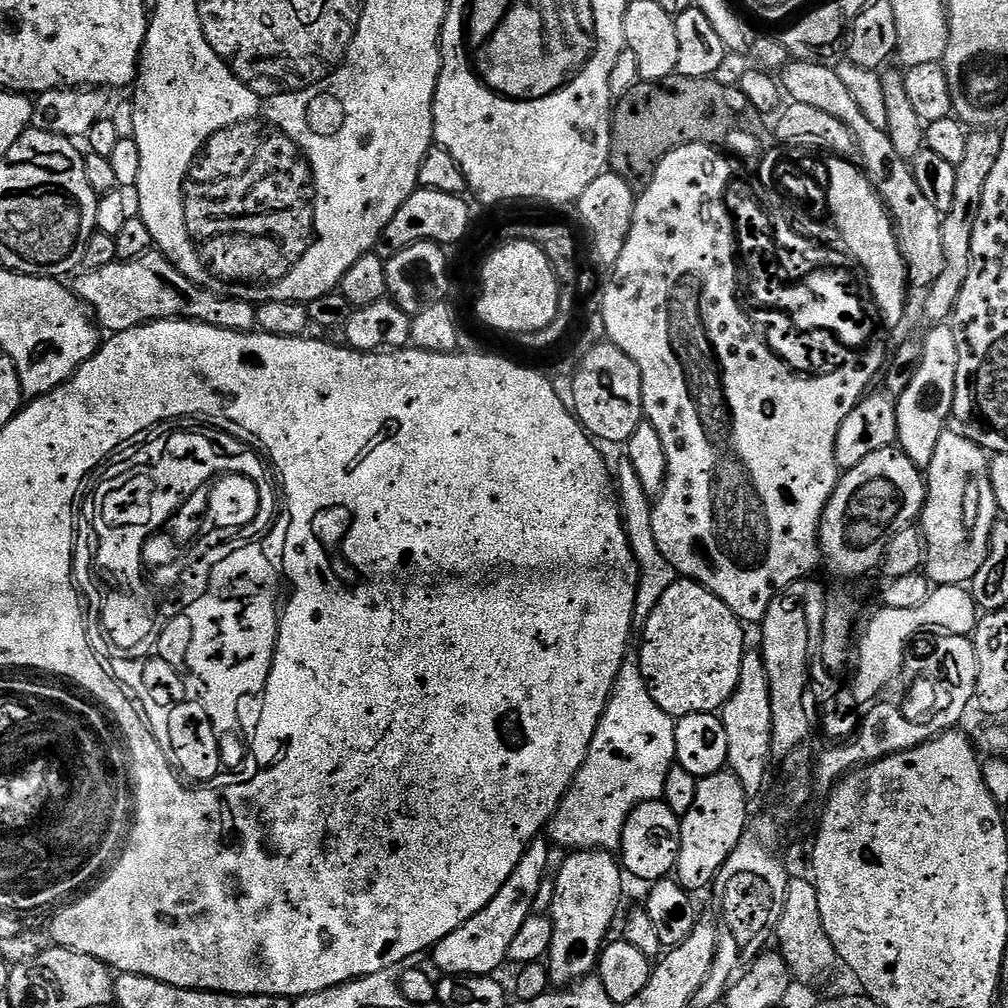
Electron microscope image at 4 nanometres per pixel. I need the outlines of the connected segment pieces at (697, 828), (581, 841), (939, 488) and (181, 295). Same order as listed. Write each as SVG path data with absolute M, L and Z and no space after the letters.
M715 772L699 777L698 794L694 806L680 817L680 849L676 859L675 879L688 892L699 894L715 881L722 866L738 846L745 832L749 831L748 804L750 797L742 790L742 782L733 772Z
M629 658L624 661L622 670L618 670L618 678L612 687L608 705L598 722L598 730L594 730L586 762L582 762L574 782L566 790L558 810L548 822L546 832L551 843L567 850L619 849L626 820L642 802L663 797L666 778L675 763L676 720L666 714L666 710L662 710L662 706L658 706L654 698L650 698L646 678L642 678L639 659Z
M944 431L934 446L934 458L926 469L928 496L918 517L926 549L926 576L936 586L967 585L975 578L988 557L992 527L998 523L989 453L963 431L952 431Z
M153 250L133 260L117 260L110 266L89 268L81 271L76 278L76 284L74 283L76 295L90 309L99 327L104 330L109 328L107 331L112 334L125 332L137 328L139 324L149 324L155 320L197 320L199 324L209 324L235 332L250 332L257 327L257 305L250 303L249 300L235 300L232 296L222 296L218 292L203 288L201 284L195 284L193 280L186 278L186 274L179 272L173 266L171 259L159 250Z

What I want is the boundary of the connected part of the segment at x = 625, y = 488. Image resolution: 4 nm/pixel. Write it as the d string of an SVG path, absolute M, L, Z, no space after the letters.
M626 454L621 455L620 461L614 464L614 483L620 511L624 517L624 529L632 552L636 556L636 565L640 568L640 580L636 583L634 614L635 623L643 626L650 618L650 614L654 614L654 606L662 602L662 594L666 594L666 590L670 590L670 586L678 578L678 573L674 570L674 566L670 566L670 562L666 562L666 554L658 550L658 538L654 538L654 518L652 517L653 497L646 494L646 486L642 486L642 481L638 478L638 473Z

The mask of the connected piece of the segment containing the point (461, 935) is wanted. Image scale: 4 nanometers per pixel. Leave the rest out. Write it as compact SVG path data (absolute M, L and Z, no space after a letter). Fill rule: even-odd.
M537 838L522 854L522 862L506 878L506 886L494 894L494 898L474 918L467 920L454 934L446 934L442 942L430 949L430 957L441 969L441 973L450 976L490 976L508 960L510 942L522 930L522 922L533 915L536 899L540 896L540 887L546 884L546 856L550 844L547 839Z

